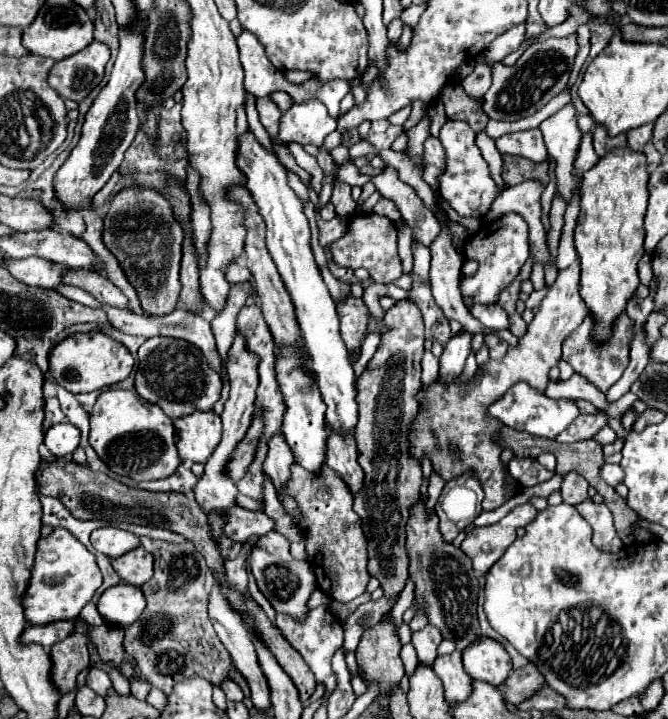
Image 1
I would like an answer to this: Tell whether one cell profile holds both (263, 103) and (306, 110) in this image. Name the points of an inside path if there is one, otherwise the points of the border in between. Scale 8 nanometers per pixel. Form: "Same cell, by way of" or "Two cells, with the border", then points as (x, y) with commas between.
Two cells, with the border (282, 114), (279, 125), (279, 137), (280, 140), (283, 140), (287, 144)

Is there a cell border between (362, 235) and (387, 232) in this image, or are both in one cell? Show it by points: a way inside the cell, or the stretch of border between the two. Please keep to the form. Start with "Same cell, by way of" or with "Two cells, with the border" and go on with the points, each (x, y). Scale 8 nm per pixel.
Same cell, by way of (374, 230)

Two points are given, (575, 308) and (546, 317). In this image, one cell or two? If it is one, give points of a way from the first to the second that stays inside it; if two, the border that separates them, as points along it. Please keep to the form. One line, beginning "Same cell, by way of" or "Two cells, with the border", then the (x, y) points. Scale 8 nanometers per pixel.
Same cell, by way of (561, 312)

